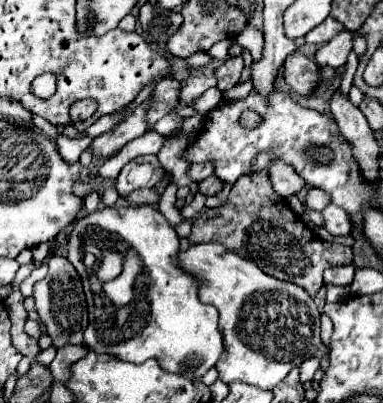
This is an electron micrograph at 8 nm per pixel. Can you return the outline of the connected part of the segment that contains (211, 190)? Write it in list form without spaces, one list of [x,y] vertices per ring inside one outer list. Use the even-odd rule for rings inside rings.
[[[211,175],[199,183],[199,191],[205,195],[217,195],[221,191],[221,187],[223,187],[223,183],[215,175]]]

